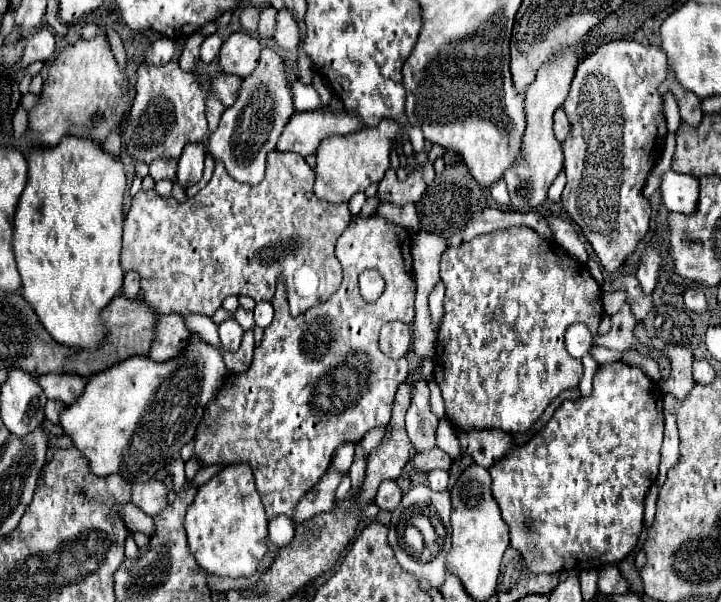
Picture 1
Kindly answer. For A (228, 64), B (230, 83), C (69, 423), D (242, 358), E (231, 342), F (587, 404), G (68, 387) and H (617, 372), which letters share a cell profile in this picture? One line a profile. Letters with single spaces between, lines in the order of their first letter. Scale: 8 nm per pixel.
A
B
C
D
E
F H
G

